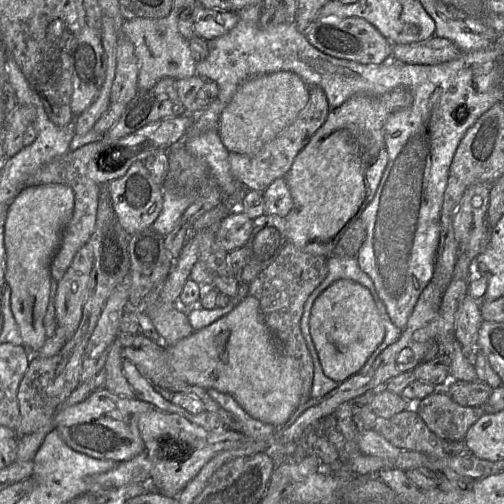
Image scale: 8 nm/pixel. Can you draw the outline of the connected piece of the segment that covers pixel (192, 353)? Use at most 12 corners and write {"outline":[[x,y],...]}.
{"outline":[[246,296],[166,351],[180,379],[283,424],[298,361]]}

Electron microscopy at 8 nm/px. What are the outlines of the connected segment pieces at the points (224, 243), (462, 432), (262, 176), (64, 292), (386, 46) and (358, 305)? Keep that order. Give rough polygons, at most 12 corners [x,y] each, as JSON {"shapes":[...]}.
{"shapes":[[[234,210],[219,224],[217,243],[228,253],[246,245],[253,220]],[[442,387],[414,403],[431,431],[463,441],[486,413]],[[324,90],[256,154],[229,153],[246,190],[286,177],[330,112]],[[85,244],[57,282],[66,341],[81,322],[93,252]],[[359,17],[317,20],[309,43],[331,57],[382,64],[392,44]],[[339,279],[315,300],[310,333],[342,383],[385,336],[374,298]]]}

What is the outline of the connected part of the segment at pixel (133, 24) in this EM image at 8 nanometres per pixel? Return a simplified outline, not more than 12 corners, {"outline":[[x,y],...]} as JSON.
{"outline":[[173,9],[163,18],[125,19],[138,92],[164,77],[196,75]]}

